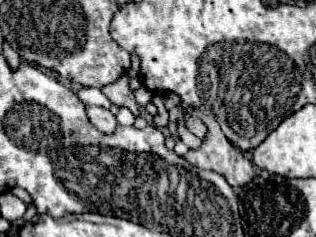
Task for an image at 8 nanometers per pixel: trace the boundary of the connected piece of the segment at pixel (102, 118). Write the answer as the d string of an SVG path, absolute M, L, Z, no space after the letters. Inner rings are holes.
M89 106L89 108L87 108L87 116L89 116L89 120L93 122L93 126L95 126L97 130L101 130L103 134L113 134L115 128L117 128L115 116L113 116L109 110L105 110L105 108Z

